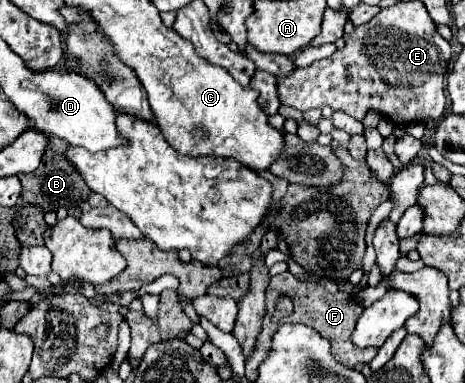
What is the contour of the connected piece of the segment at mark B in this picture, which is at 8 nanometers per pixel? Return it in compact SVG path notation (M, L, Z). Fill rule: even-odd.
M53 137L49 143L49 149L43 155L43 163L33 173L19 175L19 179L23 183L23 195L21 195L17 207L35 205L47 213L47 211L57 211L59 207L79 207L81 201L87 201L91 189L87 187L87 183L75 169L75 165L71 165L69 159L65 157L67 147L69 147L67 143Z

